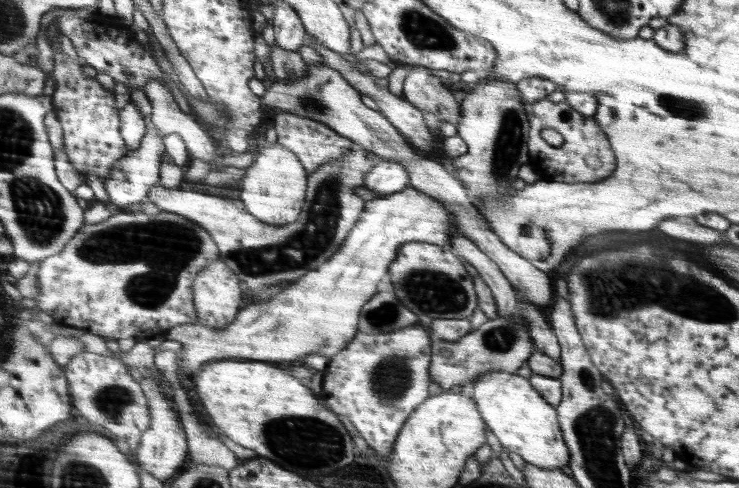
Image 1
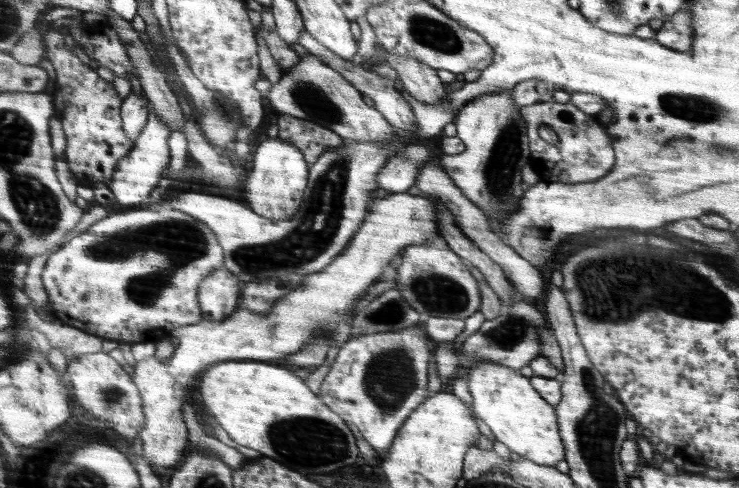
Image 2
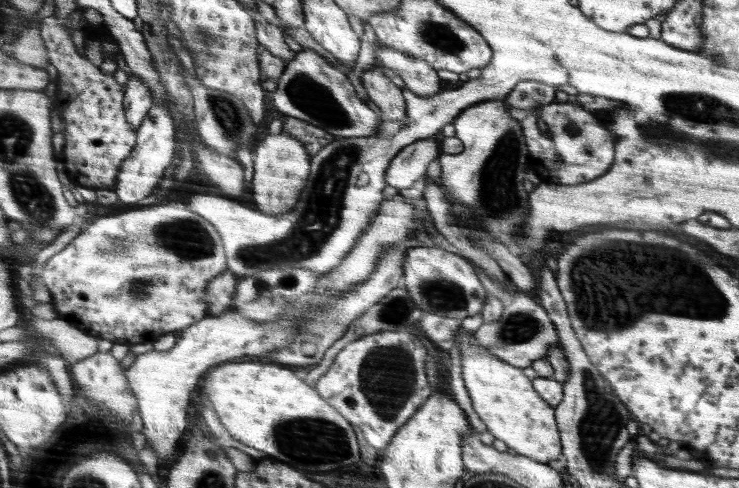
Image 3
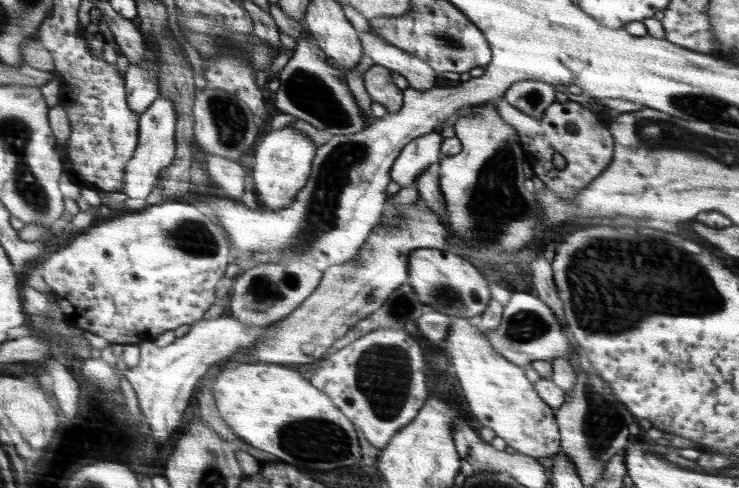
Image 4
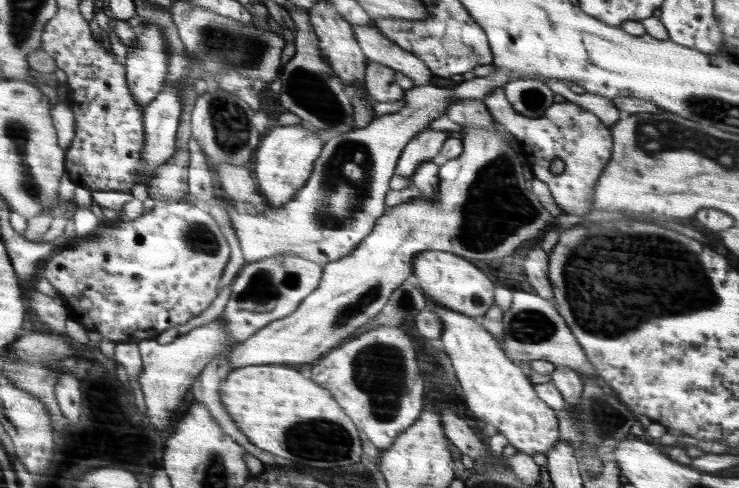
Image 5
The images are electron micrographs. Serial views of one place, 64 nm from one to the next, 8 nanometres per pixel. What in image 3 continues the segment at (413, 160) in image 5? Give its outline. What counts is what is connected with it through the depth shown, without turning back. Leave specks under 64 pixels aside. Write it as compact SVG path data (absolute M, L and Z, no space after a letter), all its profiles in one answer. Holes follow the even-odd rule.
M435 136L427 140L419 140L411 144L411 148L403 148L403 152L393 160L387 172L387 184L401 188L411 188L419 178L429 174L433 162L441 158L441 146Z

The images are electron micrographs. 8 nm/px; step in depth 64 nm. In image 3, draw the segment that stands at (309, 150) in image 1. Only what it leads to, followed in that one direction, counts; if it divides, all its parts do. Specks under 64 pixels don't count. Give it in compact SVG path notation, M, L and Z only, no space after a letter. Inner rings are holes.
M285 118L285 130L283 134L291 134L295 138L299 138L307 150L311 150L313 158L327 146L331 146L331 142L335 140L335 136L331 136L329 132L305 122L305 120L295 120L295 118Z

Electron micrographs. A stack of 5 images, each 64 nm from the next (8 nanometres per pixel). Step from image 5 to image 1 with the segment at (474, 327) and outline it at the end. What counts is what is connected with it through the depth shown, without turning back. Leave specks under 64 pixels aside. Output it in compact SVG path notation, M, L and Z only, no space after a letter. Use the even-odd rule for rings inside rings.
M487 370L475 380L475 384L471 384L469 392L501 448L519 454L525 462L539 468L561 470L561 466L569 464L569 450L559 430L555 406L549 406L527 378L521 378L515 372L511 374L505 370Z

